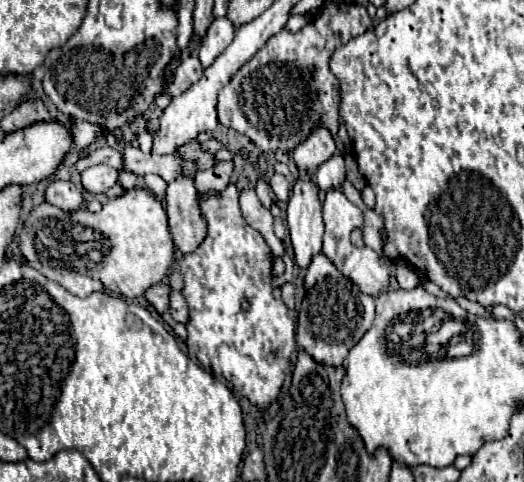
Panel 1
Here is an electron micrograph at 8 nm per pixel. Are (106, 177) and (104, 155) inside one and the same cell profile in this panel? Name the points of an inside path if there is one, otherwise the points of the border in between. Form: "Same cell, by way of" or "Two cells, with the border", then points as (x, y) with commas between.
Two cells, with the border (80, 175), (84, 170), (86, 170), (86, 168), (97, 166), (98, 164), (108, 164), (109, 167), (115, 168), (116, 170), (118, 170), (119, 173)

